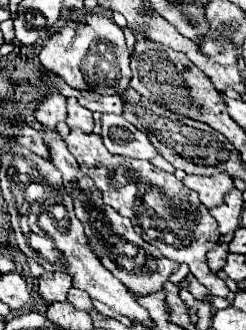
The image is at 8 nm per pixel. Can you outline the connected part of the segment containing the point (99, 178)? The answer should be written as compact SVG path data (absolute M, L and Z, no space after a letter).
M73 128L71 134L65 138L65 144L79 162L81 170L95 180L95 186L103 194L103 202L113 206L121 216L131 218L135 232L143 240L157 246L165 258L175 260L179 264L187 264L191 274L195 274L197 280L211 294L221 298L229 294L227 284L219 276L211 274L205 258L205 254L211 250L211 246L217 244L221 236L219 226L215 218L209 214L209 210L199 202L193 190L185 188L183 182L173 180L173 174L155 168L147 160L133 160L109 154L99 134L85 134L83 130Z

